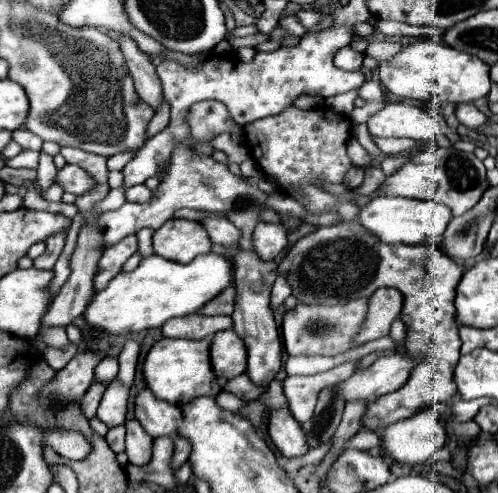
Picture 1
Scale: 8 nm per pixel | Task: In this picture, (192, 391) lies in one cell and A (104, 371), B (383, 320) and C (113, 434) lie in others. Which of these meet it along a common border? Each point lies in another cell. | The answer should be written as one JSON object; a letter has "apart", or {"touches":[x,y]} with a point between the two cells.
{"A":"apart","B":"apart","C":"apart"}

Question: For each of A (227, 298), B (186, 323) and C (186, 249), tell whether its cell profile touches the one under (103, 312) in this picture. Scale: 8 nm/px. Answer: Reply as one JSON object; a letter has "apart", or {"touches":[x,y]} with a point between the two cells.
{"A":{"touches":[214,297]},"B":{"touches":[179,316]},"C":{"touches":[178,261]}}

